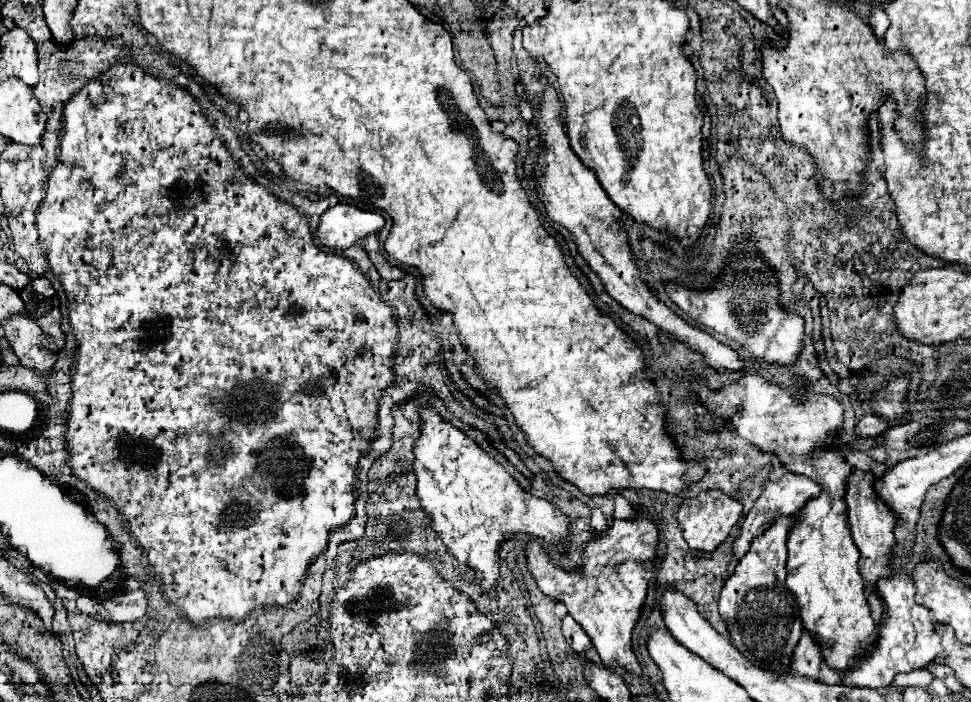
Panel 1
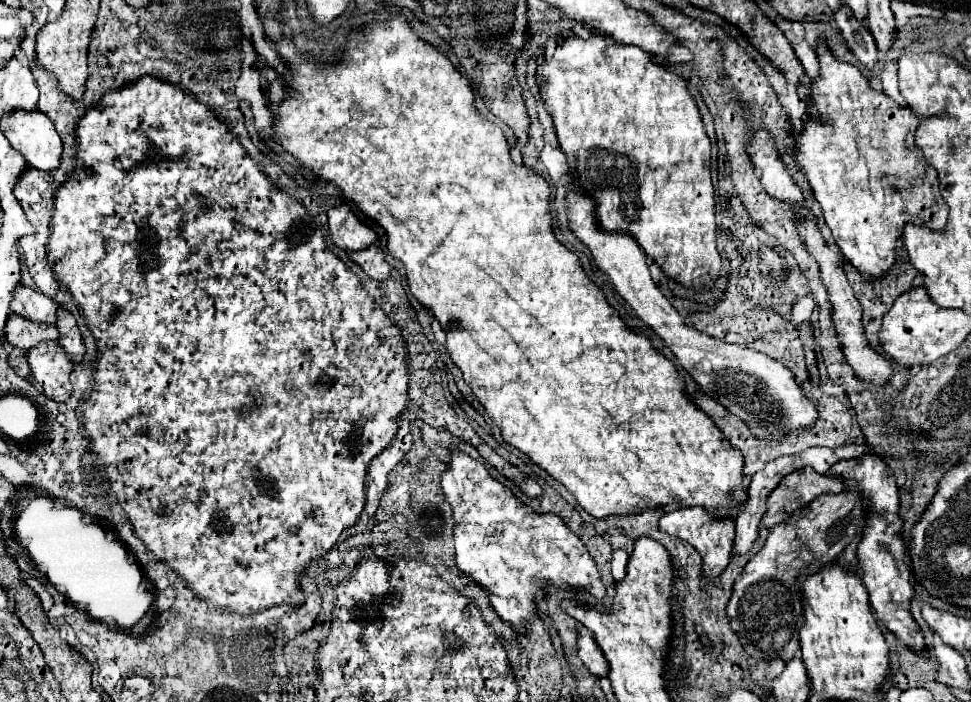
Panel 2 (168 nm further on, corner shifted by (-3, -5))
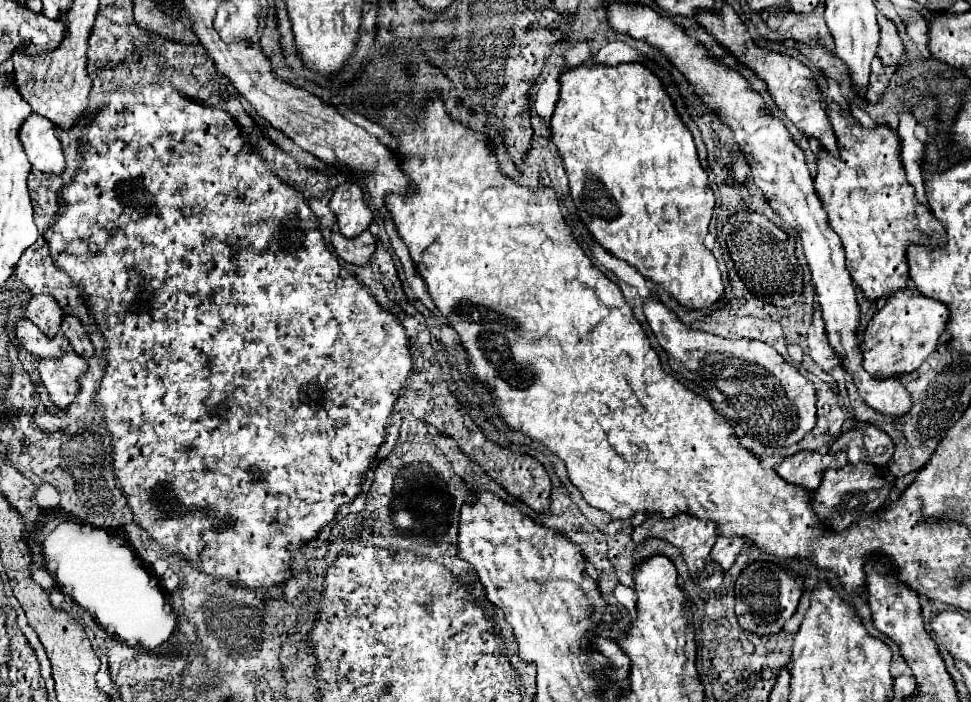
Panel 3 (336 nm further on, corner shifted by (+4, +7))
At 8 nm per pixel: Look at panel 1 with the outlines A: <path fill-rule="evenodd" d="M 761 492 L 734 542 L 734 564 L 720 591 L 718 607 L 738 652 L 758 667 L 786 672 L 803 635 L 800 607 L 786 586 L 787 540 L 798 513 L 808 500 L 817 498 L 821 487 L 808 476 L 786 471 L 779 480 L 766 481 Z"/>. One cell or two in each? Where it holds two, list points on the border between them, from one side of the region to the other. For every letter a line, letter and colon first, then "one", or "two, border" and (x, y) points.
A: two, border (796, 515), (781, 515), (758, 535), (750, 543), (745, 553), (734, 562)

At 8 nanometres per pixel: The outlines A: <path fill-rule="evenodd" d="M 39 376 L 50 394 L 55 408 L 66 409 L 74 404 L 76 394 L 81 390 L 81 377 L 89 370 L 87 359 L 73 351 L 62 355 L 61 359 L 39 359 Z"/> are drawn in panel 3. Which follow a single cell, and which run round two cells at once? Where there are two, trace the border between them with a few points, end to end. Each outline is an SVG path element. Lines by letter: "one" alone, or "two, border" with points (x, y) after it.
A: one

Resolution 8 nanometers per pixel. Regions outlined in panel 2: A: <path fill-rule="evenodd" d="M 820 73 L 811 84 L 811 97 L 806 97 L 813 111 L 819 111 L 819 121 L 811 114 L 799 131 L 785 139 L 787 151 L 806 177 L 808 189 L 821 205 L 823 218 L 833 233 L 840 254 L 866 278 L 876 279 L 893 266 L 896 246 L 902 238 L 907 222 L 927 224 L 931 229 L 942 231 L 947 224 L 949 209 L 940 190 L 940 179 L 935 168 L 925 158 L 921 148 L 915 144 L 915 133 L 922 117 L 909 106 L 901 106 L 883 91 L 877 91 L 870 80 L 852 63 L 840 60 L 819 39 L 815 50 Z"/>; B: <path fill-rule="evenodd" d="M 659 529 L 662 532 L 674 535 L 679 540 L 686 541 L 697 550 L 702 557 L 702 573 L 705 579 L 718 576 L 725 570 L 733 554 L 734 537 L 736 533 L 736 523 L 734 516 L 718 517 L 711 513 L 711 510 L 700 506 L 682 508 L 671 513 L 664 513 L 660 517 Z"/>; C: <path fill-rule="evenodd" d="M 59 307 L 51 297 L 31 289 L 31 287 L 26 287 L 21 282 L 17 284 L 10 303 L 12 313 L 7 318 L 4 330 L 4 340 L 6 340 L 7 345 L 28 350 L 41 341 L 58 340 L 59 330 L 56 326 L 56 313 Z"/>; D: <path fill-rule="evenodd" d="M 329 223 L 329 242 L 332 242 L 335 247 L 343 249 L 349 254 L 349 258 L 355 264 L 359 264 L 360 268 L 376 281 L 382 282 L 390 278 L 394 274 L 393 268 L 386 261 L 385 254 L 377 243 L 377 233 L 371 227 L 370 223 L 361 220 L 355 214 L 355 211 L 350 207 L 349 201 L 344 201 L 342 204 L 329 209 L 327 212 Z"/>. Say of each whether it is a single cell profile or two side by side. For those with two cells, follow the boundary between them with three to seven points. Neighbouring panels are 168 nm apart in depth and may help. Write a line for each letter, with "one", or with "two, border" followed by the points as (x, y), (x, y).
A: one
B: one
C: two, border (12, 312), (42, 323), (55, 324)
D: two, border (376, 242), (374, 241), (364, 248), (348, 252)

